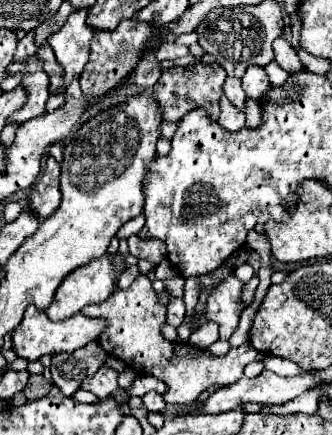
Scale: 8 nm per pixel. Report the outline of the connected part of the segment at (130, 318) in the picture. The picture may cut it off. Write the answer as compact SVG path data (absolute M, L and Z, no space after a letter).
M140 275L126 291L116 289L106 301L84 307L82 315L104 317L108 321L106 331L100 335L102 349L122 359L134 371L164 381L166 403L192 405L198 399L198 395L210 385L232 385L242 377L242 369L248 363L264 359L264 353L256 351L250 343L232 347L224 357L210 357L208 351L184 343L166 341L161 334L161 325L166 321L166 307L158 301L158 293L152 289L152 283L146 275Z

